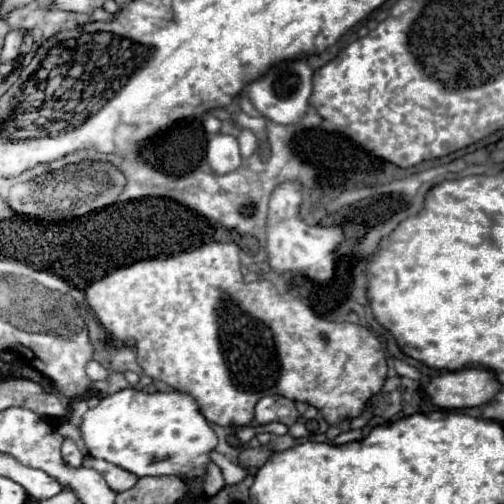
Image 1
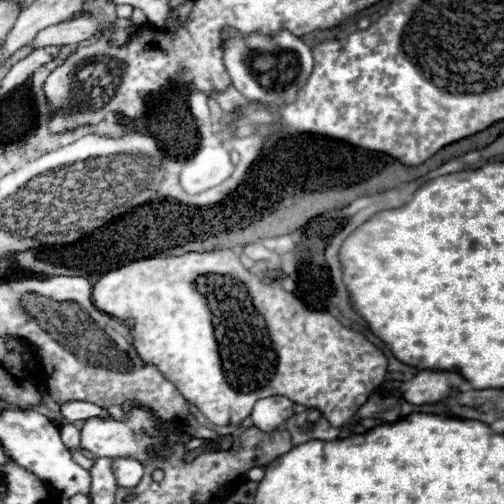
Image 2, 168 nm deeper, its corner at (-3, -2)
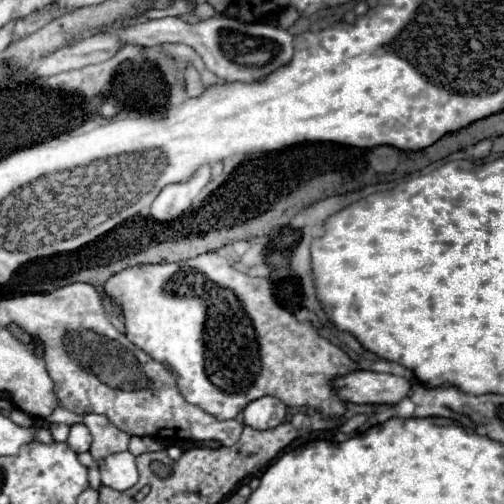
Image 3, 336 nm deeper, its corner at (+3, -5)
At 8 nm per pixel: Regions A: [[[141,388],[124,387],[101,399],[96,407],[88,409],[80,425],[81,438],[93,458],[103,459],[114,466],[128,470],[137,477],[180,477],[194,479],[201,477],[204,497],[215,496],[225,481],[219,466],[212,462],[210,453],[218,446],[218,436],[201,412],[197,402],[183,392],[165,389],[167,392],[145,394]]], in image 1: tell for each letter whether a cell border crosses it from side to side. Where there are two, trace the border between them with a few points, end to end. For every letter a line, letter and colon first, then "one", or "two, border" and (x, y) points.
A: one

